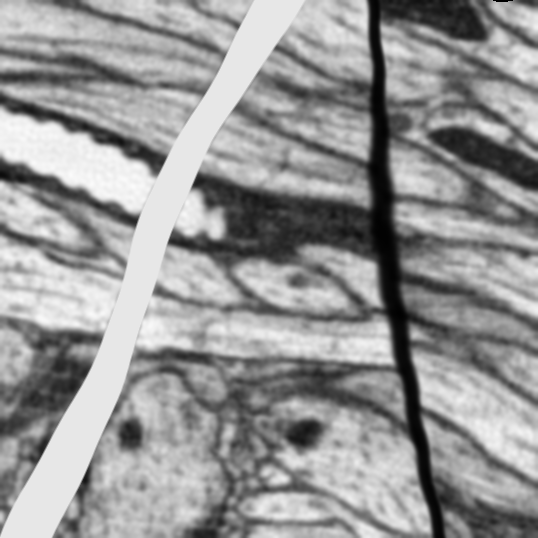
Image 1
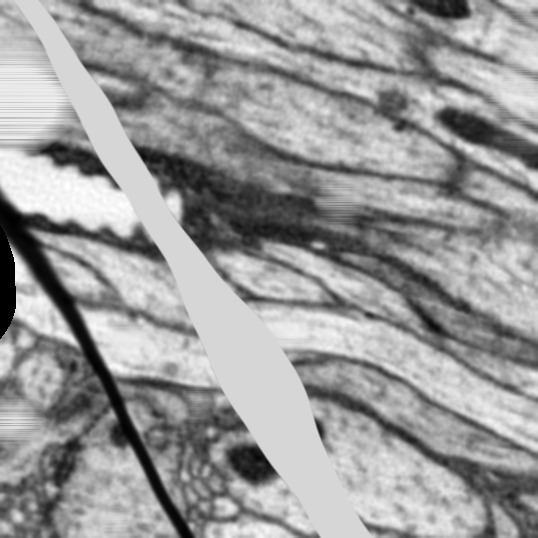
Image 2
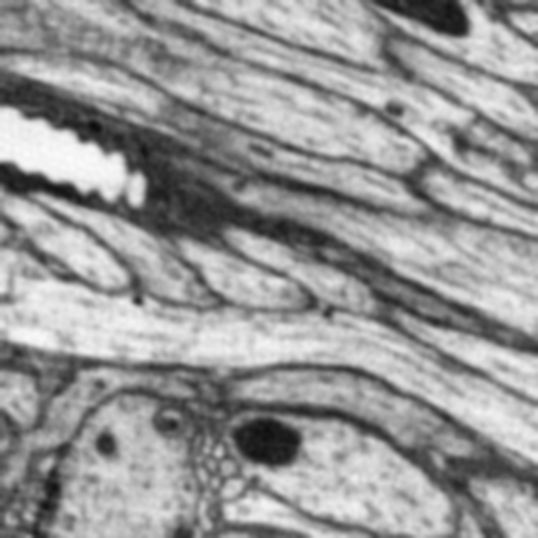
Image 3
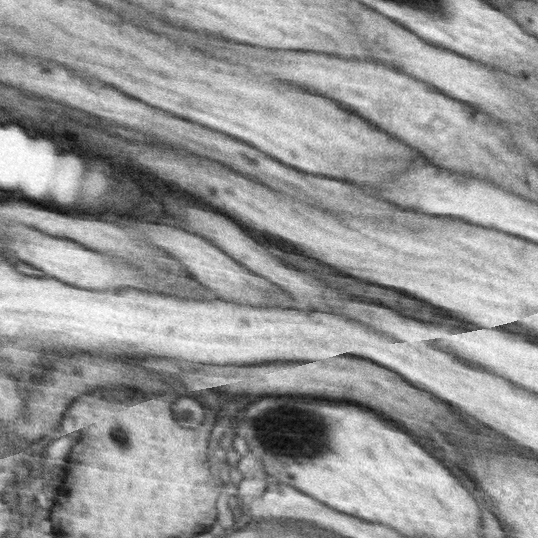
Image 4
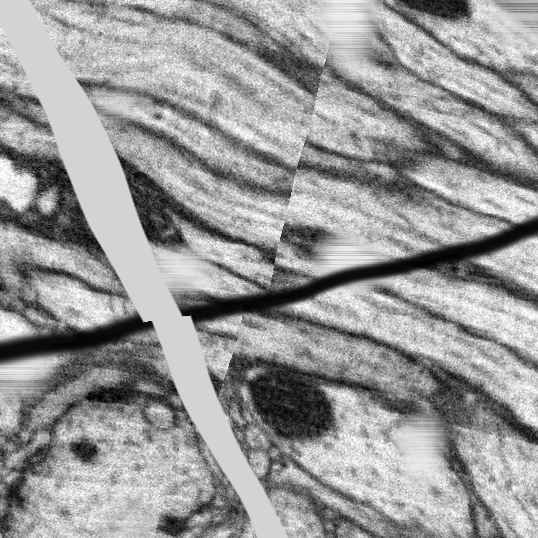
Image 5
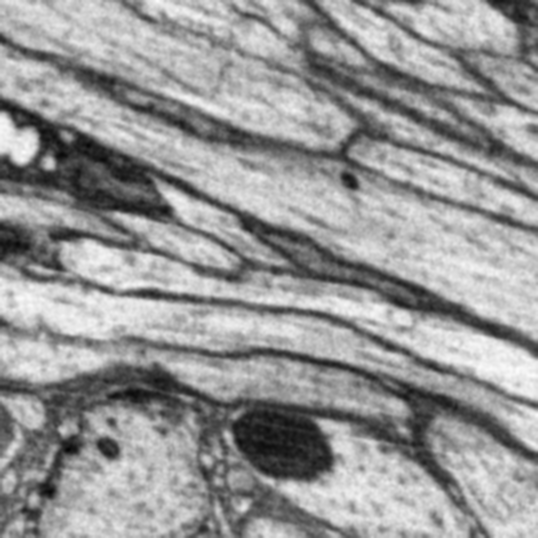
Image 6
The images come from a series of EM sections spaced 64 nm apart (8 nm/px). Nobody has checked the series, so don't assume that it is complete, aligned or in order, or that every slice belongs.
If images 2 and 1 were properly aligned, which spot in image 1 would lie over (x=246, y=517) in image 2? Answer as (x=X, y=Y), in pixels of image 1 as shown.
(x=297, y=487)

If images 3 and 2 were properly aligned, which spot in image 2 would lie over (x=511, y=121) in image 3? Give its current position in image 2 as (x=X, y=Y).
(x=518, y=105)

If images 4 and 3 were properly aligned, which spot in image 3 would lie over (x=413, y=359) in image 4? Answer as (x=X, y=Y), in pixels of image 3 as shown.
(x=402, y=367)

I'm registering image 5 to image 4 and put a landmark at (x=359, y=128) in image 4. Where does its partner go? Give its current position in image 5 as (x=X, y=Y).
(x=402, y=125)

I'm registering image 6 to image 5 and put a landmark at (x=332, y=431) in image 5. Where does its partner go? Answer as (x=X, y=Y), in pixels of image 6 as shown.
(x=323, y=464)

